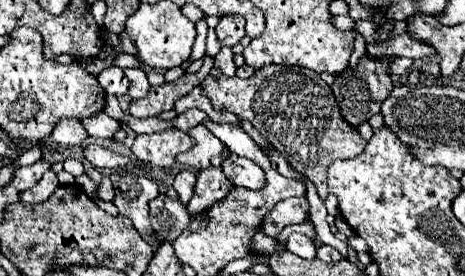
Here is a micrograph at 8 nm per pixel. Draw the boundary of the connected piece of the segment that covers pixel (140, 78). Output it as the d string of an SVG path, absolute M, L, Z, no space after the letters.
M126 68L124 70L126 78L130 80L130 90L128 94L132 98L140 98L140 96L146 96L150 86L148 86L148 78L146 78L146 72L144 70L138 70L138 68Z

